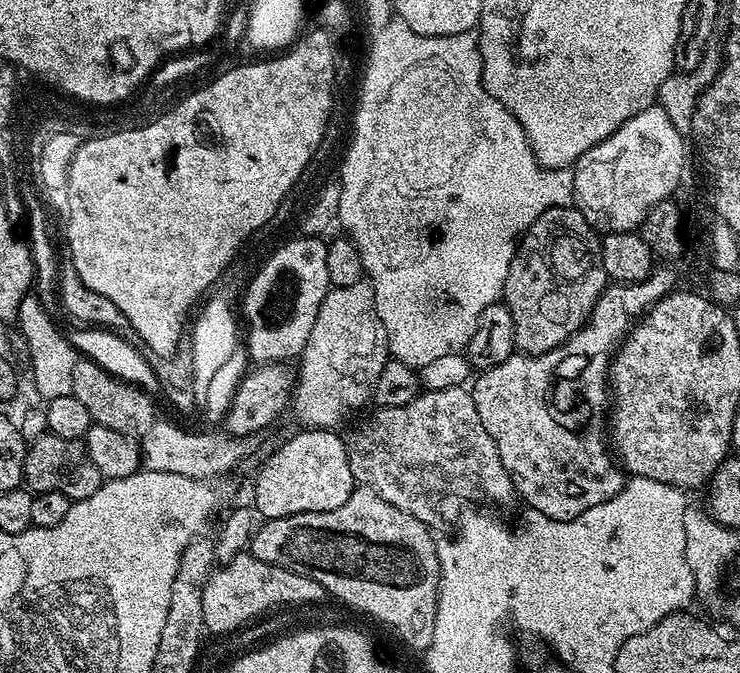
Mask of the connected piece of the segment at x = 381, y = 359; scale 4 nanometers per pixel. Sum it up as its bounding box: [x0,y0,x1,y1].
[290,278,389,429]

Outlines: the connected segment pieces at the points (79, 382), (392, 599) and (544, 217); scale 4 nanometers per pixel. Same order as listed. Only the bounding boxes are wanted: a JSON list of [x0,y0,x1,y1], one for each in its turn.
[[71,359,158,438],[250,486,440,650],[502,206,608,353]]

